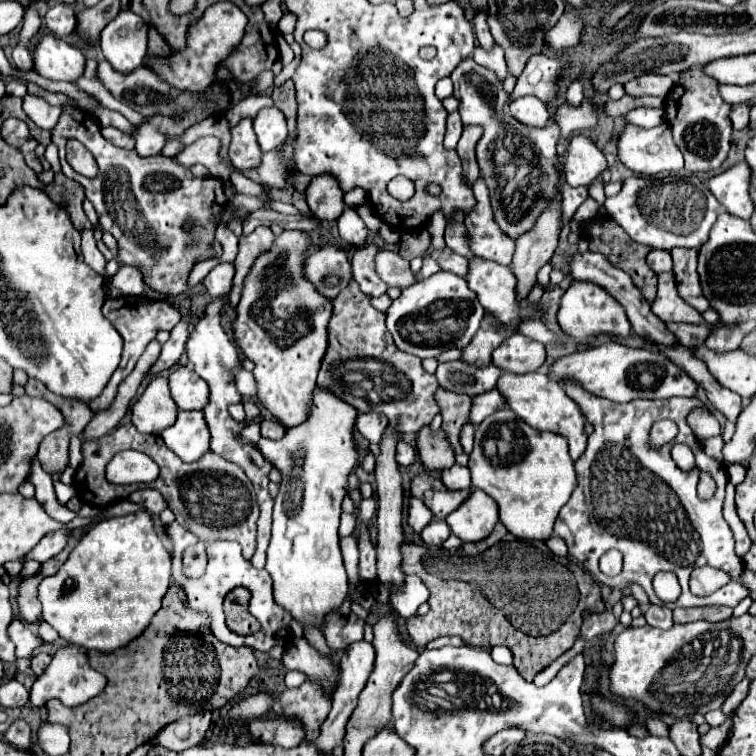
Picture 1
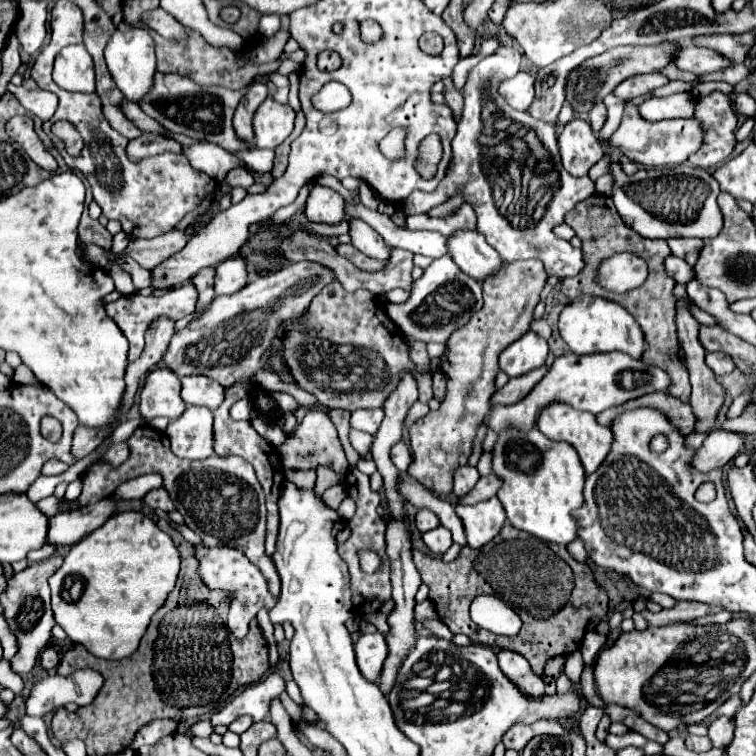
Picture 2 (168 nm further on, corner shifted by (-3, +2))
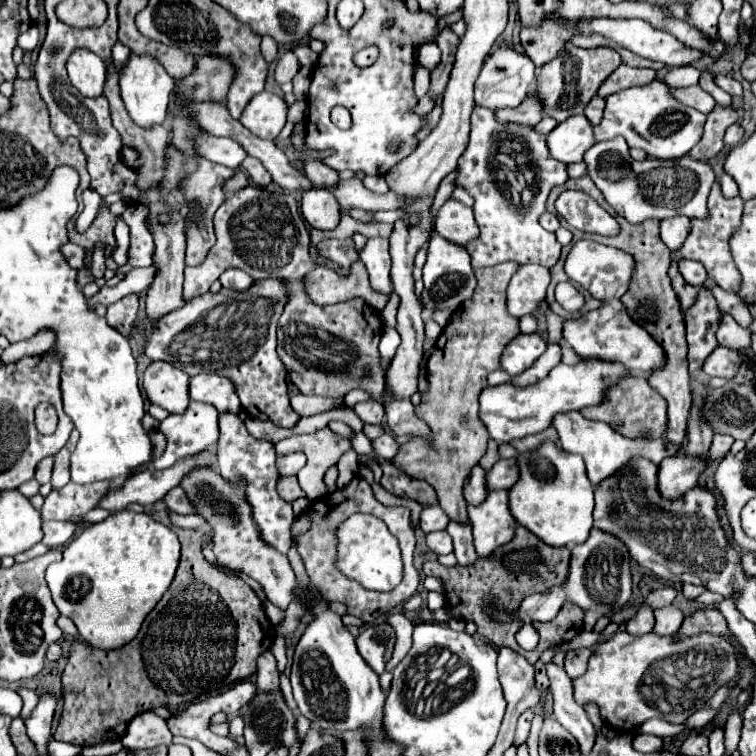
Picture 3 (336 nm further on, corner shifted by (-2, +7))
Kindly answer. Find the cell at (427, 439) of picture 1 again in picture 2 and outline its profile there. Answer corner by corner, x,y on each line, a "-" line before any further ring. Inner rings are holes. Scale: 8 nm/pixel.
540,259
506,263
502,269
502,277
494,277
494,281
486,281
486,285
482,285
484,307
472,317
470,325
458,329
458,333
454,333
454,337
450,337
450,341
446,343
446,363
442,363
442,371
448,375
446,399
442,401
438,411
430,411
408,429
414,455
408,473
424,487
442,495
452,493
454,469
466,465
476,427
482,423
484,415
490,409
488,401
490,395
496,391
494,377
498,373
498,355
512,341
520,339
528,331
534,307
540,301
546,279
548,273
-
432,449
440,449
446,453
446,461
440,467
430,459

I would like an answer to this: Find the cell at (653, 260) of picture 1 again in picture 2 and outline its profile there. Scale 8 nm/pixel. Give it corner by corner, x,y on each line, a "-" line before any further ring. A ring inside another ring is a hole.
668,255
668,257
664,259
664,267
666,267
666,273
668,273
674,281
686,283
690,277
694,277
692,267
690,267
684,259
678,259
678,257
674,257
674,255

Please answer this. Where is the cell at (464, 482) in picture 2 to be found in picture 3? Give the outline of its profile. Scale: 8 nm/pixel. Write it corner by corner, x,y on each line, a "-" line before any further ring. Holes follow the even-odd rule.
475,466
469,474
469,480
465,480
465,500
471,506
479,506
487,500
487,482
485,482
485,470
481,466

